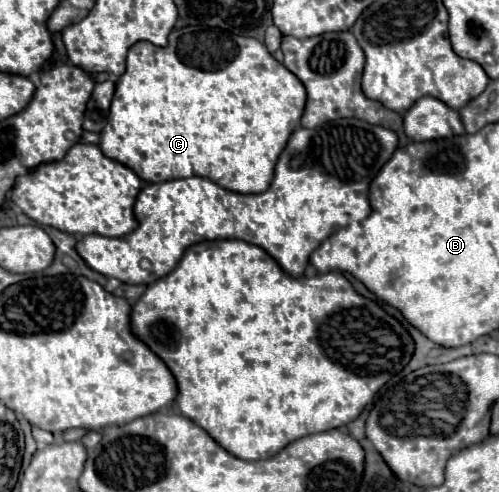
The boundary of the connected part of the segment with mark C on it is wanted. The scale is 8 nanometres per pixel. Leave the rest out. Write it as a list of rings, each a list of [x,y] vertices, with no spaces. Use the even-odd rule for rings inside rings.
[[[183,27],[183,29],[175,29],[169,35],[169,45],[167,47],[155,47],[153,43],[139,41],[129,49],[127,69],[117,79],[115,95],[113,95],[113,101],[111,101],[111,115],[109,115],[109,121],[107,121],[105,129],[101,131],[99,147],[109,159],[115,159],[115,161],[127,165],[129,169],[133,169],[147,183],[163,183],[163,181],[169,181],[169,179],[199,175],[199,177],[207,177],[207,179],[215,181],[219,187],[227,189],[227,191],[263,193],[269,187],[271,179],[273,179],[273,169],[275,169],[279,153],[283,151],[289,135],[299,127],[303,107],[305,107],[305,87],[303,87],[303,83],[291,71],[287,71],[279,61],[275,61],[271,57],[271,53],[265,49],[263,43],[259,43],[253,37],[231,35],[231,33],[221,31],[221,29]]]

